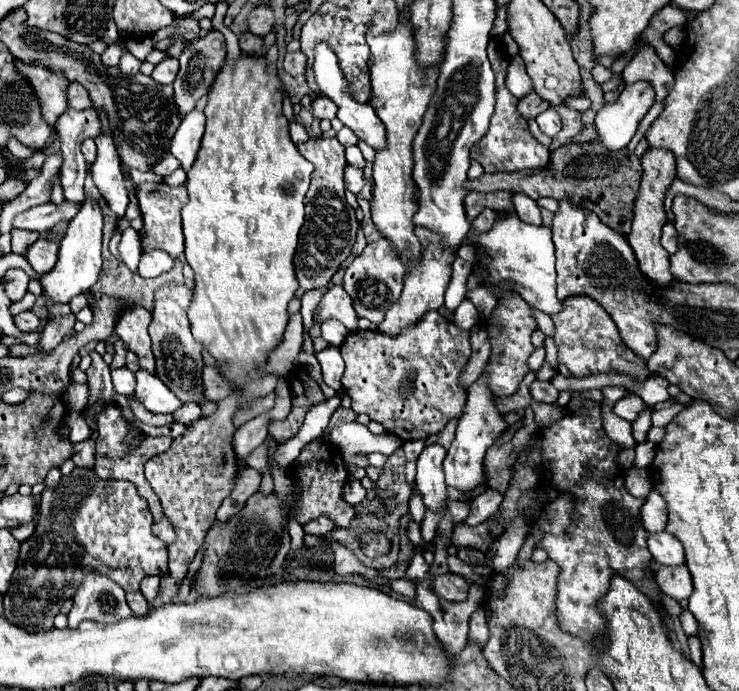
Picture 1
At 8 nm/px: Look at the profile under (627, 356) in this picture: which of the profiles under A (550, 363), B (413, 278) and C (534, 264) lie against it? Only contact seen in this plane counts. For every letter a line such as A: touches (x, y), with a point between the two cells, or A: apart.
A: touches (556, 350)
B: apart
C: touches (559, 310)

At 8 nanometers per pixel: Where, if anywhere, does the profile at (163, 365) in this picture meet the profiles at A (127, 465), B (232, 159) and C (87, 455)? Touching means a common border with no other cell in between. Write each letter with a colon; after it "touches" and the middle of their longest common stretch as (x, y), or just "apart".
A: apart
B: touches (189, 322)
C: apart

